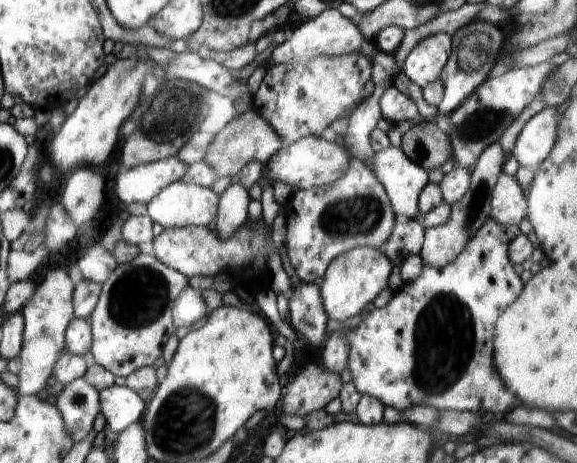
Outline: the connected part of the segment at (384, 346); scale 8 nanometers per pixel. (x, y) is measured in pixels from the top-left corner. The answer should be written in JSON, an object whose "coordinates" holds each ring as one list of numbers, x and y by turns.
{"coordinates":[[491,215,486,218,484,226,476,232,476,236,470,238,470,242,466,244,463,252,458,254,458,258,450,264,446,264,444,268,434,268,434,266,423,266,422,273,415,280,408,281,402,284,402,286,394,291,392,300,384,306,384,308,372,310,372,312,364,315,358,320,355,328,344,329,346,334,346,340,350,342,349,352,349,365,350,372,352,372,352,384,354,384,355,390,362,396,367,395,371,398,376,398,382,405,390,406,397,410,398,413,403,414,412,408,412,406,430,406,436,408,438,411,444,410,456,410,467,412,492,412,492,414,498,414,499,412,506,414,509,411,520,405,516,394,508,388,506,384,500,378,496,366,494,366,494,334,496,328,496,322,498,316,501,316,510,304,520,296,522,292,522,282,520,278,516,276,514,272,514,266,512,266,511,258,508,255,510,248,510,242,506,228,502,224,498,224]]}

